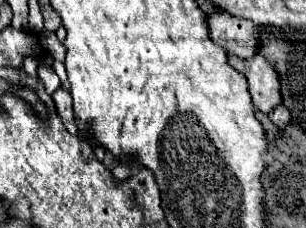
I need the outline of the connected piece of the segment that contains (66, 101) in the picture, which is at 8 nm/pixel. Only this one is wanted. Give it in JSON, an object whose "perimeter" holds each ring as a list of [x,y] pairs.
{"perimeter":[[[58,89],[54,95],[52,95],[54,103],[56,103],[56,109],[58,109],[58,115],[62,117],[66,129],[74,135],[78,133],[78,125],[76,125],[76,117],[74,117],[74,111],[72,111],[72,97],[68,91],[62,91]]]}

